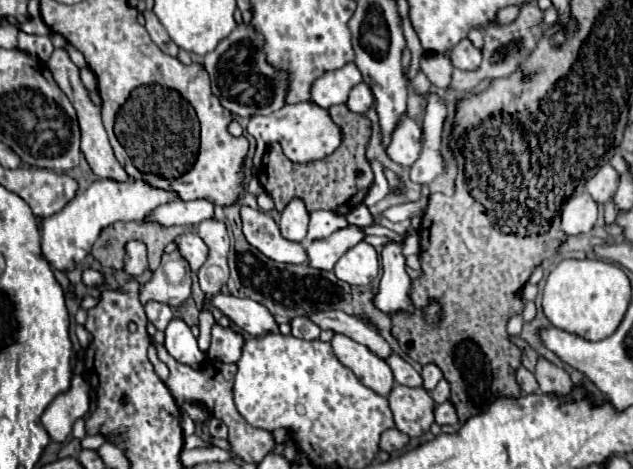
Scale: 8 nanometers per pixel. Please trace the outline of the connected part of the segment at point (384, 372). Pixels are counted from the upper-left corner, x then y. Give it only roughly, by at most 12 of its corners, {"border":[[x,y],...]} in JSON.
{"border":[[340,333],[330,343],[338,361],[364,387],[384,397],[392,369],[368,347]]}

